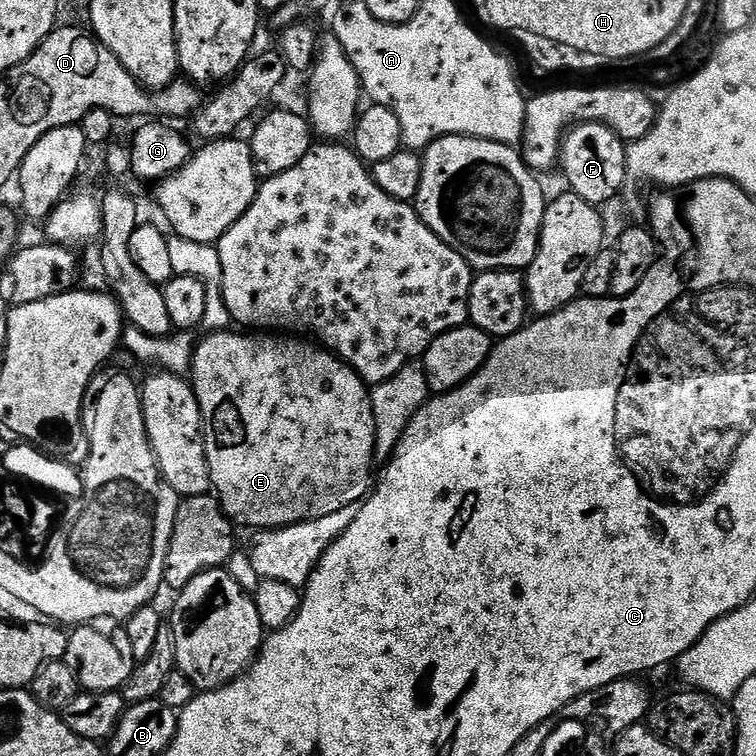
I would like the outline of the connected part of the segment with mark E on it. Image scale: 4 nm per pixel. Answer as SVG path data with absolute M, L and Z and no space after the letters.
M225 330L223 332L213 332L205 335L205 340L195 345L192 353L192 367L190 369L190 383L192 389L196 391L198 398L198 406L200 407L200 418L204 430L204 449L206 450L206 458L208 459L208 469L210 470L210 478L212 479L211 491L214 493L220 505L224 507L224 512L232 521L233 525L240 526L245 524L251 530L271 530L273 528L285 528L291 524L301 524L307 520L317 520L318 518L326 518L326 514L338 514L338 510L350 508L359 505L361 501L369 495L370 489L374 484L374 472L372 476L372 464L374 465L374 457L376 455L376 427L374 426L374 414L372 413L372 398L370 395L369 385L365 384L349 364L344 363L339 356L333 356L327 348L317 346L315 343L309 342L304 338L293 338L288 334L245 334L240 330Z

